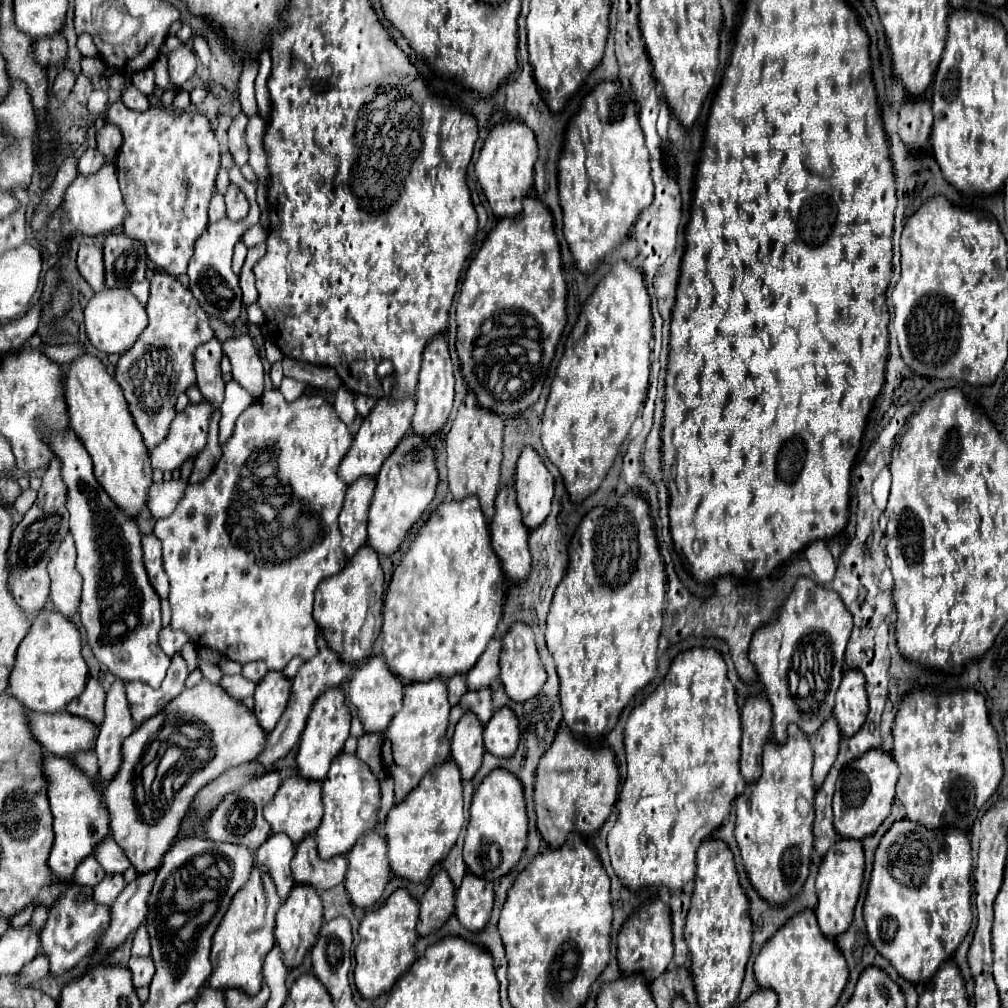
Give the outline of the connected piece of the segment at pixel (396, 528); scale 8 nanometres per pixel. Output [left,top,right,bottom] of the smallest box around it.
[368,435,438,555]

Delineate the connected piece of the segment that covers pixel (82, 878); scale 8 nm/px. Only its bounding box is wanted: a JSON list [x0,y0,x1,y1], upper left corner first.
[74,857,106,887]

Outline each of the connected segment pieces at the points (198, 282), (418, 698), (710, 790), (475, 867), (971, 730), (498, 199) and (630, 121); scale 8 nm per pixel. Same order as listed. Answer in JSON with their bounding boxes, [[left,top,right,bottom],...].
[[188,167,260,325],[382,677,450,803],[608,649,740,891],[464,769,528,881],[892,689,1004,833],[476,119,538,219],[558,81,654,275]]

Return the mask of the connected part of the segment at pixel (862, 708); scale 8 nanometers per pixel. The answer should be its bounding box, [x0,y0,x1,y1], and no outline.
[834,671,868,737]

